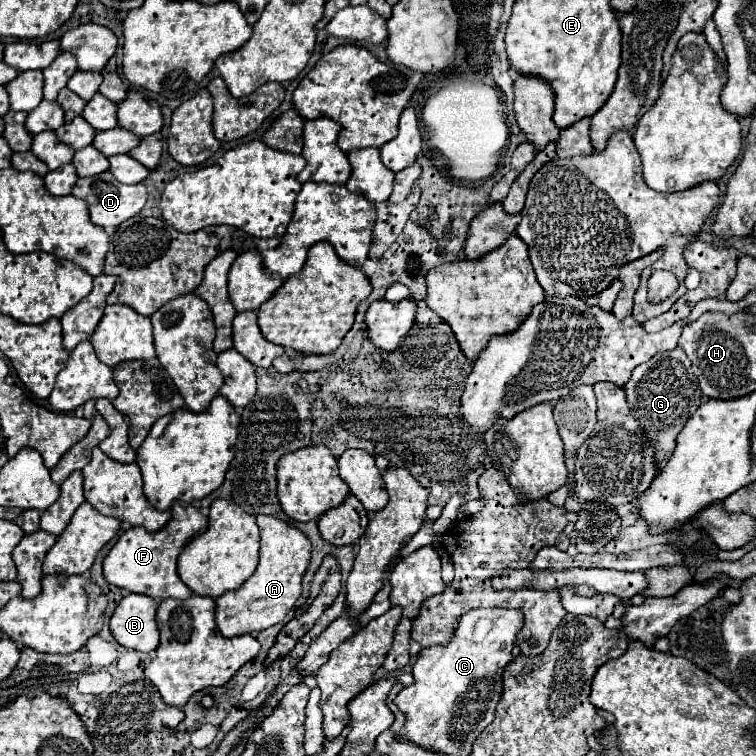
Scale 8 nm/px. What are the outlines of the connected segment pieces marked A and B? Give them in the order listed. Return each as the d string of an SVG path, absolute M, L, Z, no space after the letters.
M256 516L260 526L260 560L254 574L238 588L216 598L216 626L222 636L256 634L284 620L302 592L302 574L310 562L310 540L304 532L274 516Z
M144 594L124 596L110 616L110 632L116 642L138 652L152 652L158 646L156 608L158 600Z

